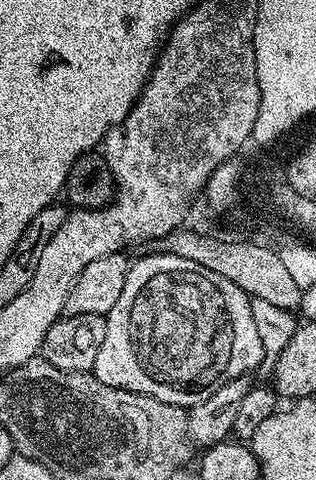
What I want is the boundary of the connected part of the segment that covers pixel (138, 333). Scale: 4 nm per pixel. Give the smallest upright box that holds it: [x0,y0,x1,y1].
[91,252,264,408]

